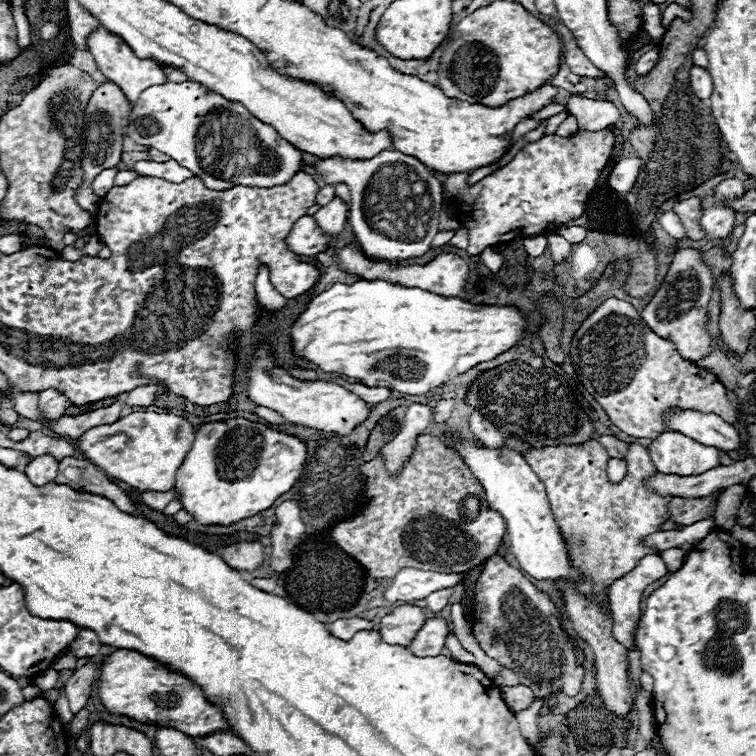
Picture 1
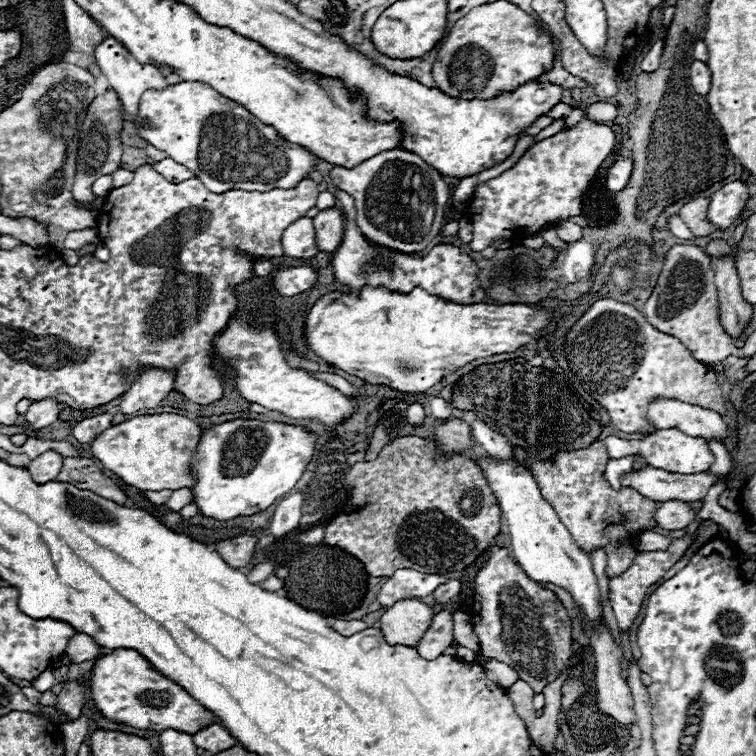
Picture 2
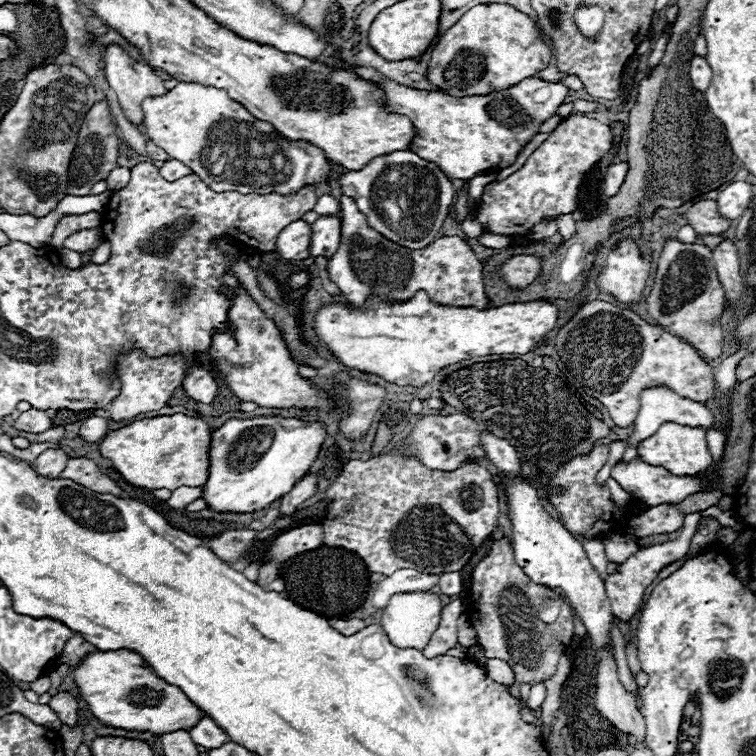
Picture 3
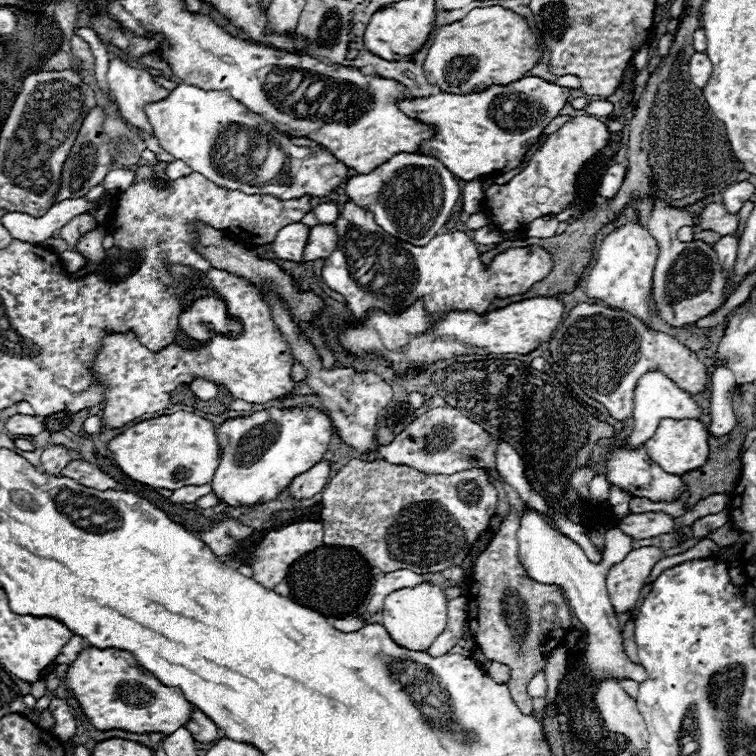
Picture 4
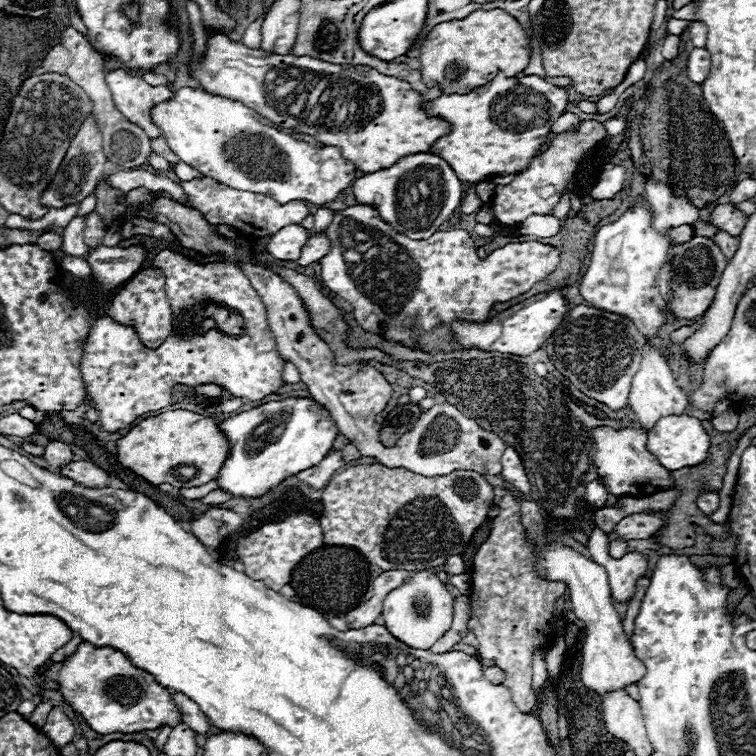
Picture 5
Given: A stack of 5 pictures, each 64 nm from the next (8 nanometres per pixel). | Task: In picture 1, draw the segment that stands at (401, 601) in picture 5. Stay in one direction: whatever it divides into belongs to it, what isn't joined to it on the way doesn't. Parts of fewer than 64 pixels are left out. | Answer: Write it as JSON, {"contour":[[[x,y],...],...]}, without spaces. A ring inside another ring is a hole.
{"contour":[[[398,606],[382,618],[378,632],[382,642],[390,646],[408,646],[414,634],[424,626],[426,612],[418,606]]]}

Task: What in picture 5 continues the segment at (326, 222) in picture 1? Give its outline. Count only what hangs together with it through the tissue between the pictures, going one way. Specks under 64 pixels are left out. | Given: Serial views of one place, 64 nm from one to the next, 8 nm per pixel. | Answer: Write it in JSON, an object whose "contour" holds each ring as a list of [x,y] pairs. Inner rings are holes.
{"contour":[[[326,232],[312,234],[312,236],[308,238],[306,246],[302,248],[302,254],[300,254],[300,258],[296,260],[296,264],[308,266],[308,264],[318,262],[320,258],[324,258],[328,252],[330,252],[330,240],[328,240]]]}

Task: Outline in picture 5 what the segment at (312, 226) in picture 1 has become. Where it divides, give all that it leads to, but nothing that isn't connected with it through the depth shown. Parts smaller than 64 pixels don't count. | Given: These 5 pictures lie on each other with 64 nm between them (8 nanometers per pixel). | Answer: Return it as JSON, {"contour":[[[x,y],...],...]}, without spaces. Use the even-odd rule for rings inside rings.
{"contour":[[[290,224],[278,230],[278,234],[272,236],[268,244],[268,252],[278,260],[292,260],[296,262],[300,258],[300,252],[308,240],[310,232],[302,228],[300,224]]]}

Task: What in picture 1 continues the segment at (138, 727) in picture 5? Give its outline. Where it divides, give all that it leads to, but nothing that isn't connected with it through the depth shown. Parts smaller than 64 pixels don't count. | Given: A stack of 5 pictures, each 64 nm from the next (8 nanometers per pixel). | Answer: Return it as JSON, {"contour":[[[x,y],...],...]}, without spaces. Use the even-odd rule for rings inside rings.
{"contour":[[[116,650],[104,660],[102,678],[98,684],[102,704],[114,714],[126,714],[142,724],[158,728],[178,728],[184,734],[210,736],[214,732],[230,732],[230,724],[220,706],[206,700],[200,686],[188,676],[164,668],[158,660],[136,650]]]}

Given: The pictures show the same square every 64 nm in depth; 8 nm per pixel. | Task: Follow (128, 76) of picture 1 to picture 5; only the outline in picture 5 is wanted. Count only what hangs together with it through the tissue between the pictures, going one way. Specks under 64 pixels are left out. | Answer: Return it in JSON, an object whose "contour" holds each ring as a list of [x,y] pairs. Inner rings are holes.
{"contour":[[[124,68],[110,70],[106,74],[106,84],[116,108],[128,122],[140,126],[150,138],[158,138],[162,134],[150,118],[150,108],[174,96],[168,86],[150,86],[142,80],[142,74],[134,74]]]}

